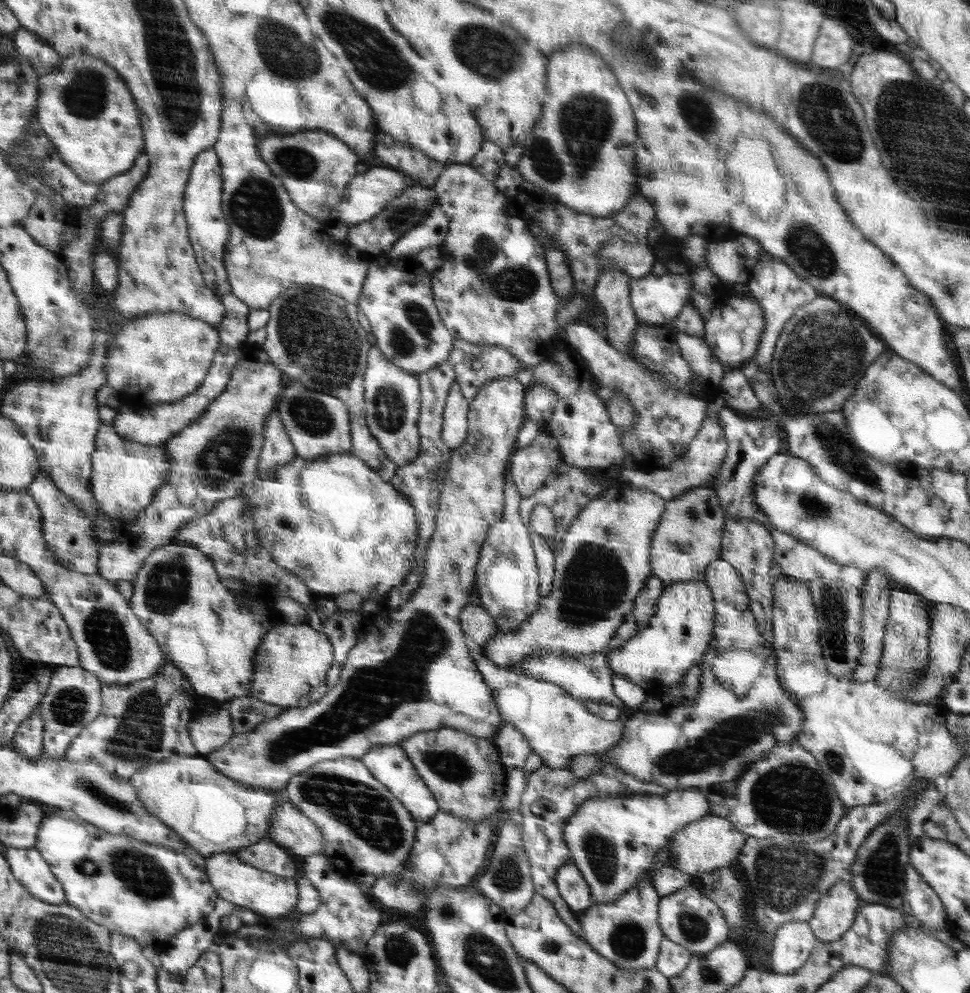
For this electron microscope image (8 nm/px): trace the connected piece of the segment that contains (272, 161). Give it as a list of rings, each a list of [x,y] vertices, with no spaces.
[[[322,129],[287,135],[272,134],[259,142],[259,157],[278,175],[292,202],[315,219],[324,222],[343,200],[344,188],[354,180],[358,156],[343,139]]]

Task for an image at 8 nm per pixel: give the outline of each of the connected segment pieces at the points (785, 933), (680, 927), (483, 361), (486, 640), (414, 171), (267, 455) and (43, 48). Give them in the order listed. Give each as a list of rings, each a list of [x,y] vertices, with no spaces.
[[[790,921],[778,928],[774,936],[770,960],[773,962],[772,972],[778,974],[793,973],[801,967],[810,956],[809,952],[822,942],[814,936],[810,925],[802,921]]]
[[[688,885],[664,897],[664,902],[659,902],[660,920],[664,922],[664,934],[668,934],[668,940],[687,947],[695,954],[708,954],[718,948],[723,942],[731,938],[732,930],[722,909],[715,901],[708,899],[697,887]]]
[[[460,339],[454,340],[454,348],[451,350],[447,361],[454,367],[455,382],[468,402],[472,402],[475,399],[475,394],[478,394],[478,391],[486,382],[500,378],[515,377],[519,371],[519,364],[521,364],[521,360],[518,360],[504,346],[474,344]]]
[[[467,604],[462,610],[461,621],[468,642],[474,641],[484,646],[490,644],[498,634],[495,619],[480,604]]]
[[[380,128],[373,157],[374,161],[397,168],[406,174],[411,182],[422,186],[433,186],[448,165],[430,158],[421,150],[413,150],[408,143],[398,142]]]
[[[277,412],[270,414],[266,422],[266,442],[259,462],[259,474],[263,479],[269,479],[280,468],[287,465],[291,458],[298,456],[295,445],[283,425]]]
[[[19,26],[13,35],[17,51],[30,61],[32,69],[39,75],[53,73],[59,66],[61,62],[59,54],[48,44],[44,44],[40,38],[38,39],[36,34]]]

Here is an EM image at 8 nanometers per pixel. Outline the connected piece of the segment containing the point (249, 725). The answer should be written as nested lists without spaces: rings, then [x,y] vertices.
[[[250,695],[233,697],[225,705],[231,714],[235,736],[254,731],[259,724],[277,718],[279,714],[286,710],[282,706],[262,702]]]

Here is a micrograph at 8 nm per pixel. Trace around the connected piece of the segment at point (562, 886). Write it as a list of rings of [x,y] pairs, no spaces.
[[[570,862],[560,867],[556,877],[559,893],[567,901],[574,914],[581,914],[593,904],[592,890],[583,877],[583,872]]]

